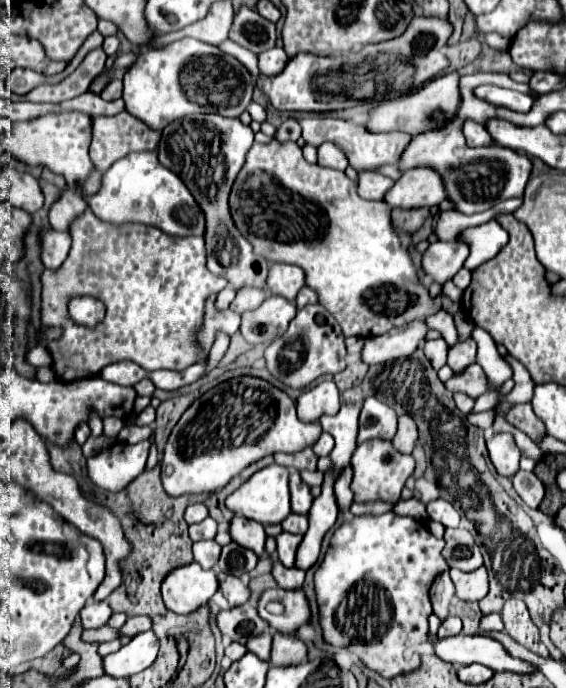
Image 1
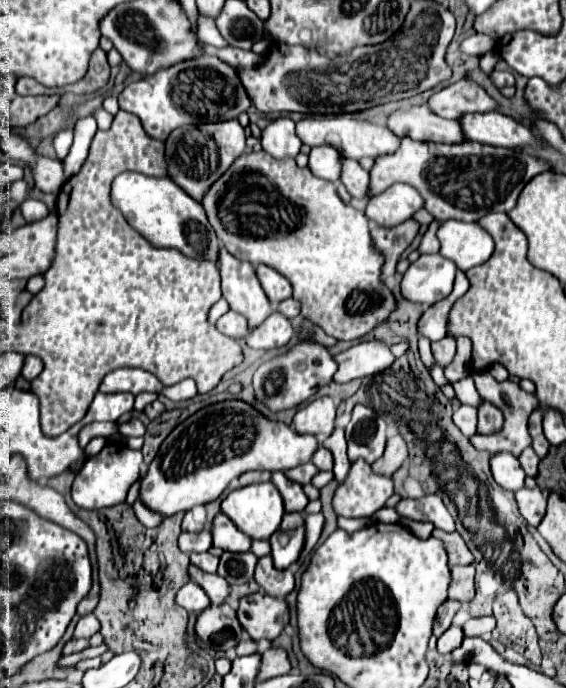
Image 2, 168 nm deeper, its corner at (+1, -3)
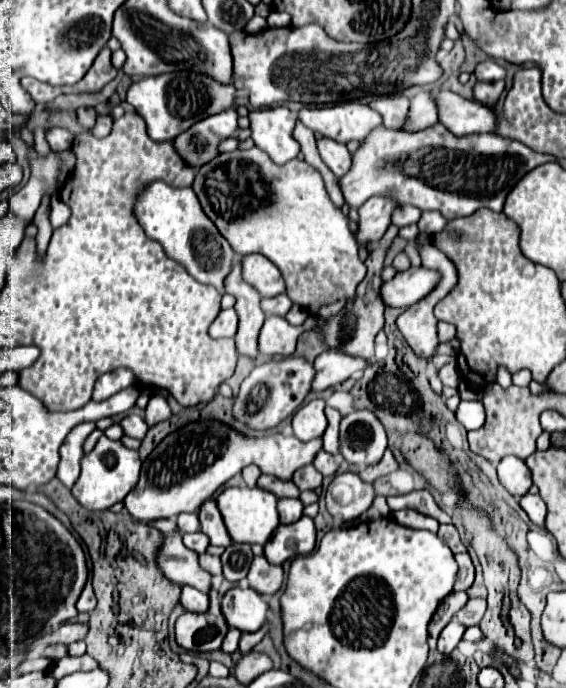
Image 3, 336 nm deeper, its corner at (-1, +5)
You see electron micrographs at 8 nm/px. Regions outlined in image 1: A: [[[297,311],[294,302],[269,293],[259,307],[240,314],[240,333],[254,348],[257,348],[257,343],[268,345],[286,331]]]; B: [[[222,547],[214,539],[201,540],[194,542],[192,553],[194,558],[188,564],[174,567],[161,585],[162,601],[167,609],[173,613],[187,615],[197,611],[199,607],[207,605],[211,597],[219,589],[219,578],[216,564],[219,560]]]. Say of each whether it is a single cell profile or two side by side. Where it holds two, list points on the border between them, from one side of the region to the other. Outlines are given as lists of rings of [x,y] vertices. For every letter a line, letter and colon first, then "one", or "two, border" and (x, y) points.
A: one
B: two, border (192, 559), (204, 567), (215, 568)

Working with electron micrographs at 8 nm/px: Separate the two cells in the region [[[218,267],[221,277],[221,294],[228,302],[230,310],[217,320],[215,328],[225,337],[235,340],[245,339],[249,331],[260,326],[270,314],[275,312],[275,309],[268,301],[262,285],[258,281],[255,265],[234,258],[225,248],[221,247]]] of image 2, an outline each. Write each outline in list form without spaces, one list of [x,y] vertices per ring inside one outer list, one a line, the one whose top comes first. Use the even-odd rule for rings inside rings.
[[[221,247],[218,267],[222,297],[228,302],[230,310],[245,316],[248,330],[255,330],[275,312],[258,281],[255,265],[234,258]]]
[[[233,310],[226,312],[219,320],[217,320],[215,328],[225,337],[229,337],[235,340],[245,339],[245,336],[249,334],[247,327],[247,321],[245,316],[237,314]]]

